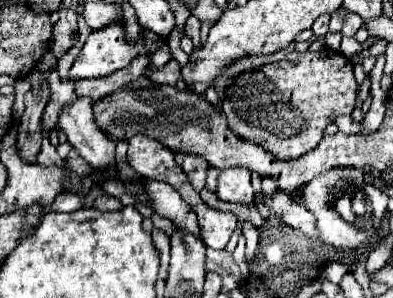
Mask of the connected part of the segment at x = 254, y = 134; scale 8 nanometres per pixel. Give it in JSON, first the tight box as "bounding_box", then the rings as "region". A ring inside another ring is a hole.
{"bounding_box":[220,48,358,160],"region":[[[322,48],[318,52],[292,52],[278,64],[268,64],[260,70],[244,72],[234,80],[232,86],[228,86],[226,94],[228,96],[220,104],[220,108],[230,120],[230,128],[234,128],[234,132],[238,132],[244,140],[254,140],[256,144],[278,156],[278,160],[294,160],[296,156],[310,152],[322,140],[322,132],[328,126],[330,118],[350,116],[354,112],[358,82],[348,58],[344,58],[336,50]]]}

